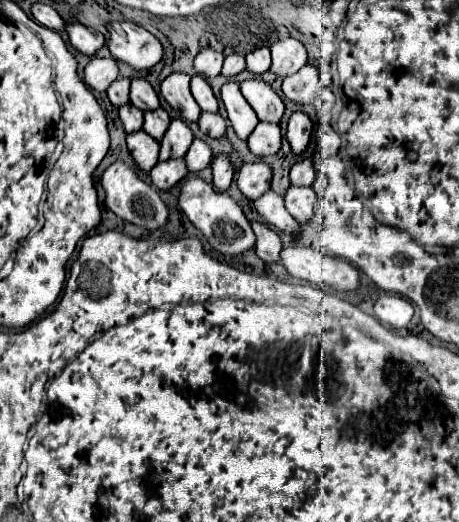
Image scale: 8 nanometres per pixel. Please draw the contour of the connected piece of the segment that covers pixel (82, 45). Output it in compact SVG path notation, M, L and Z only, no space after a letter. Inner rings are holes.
M68 24L66 32L70 38L70 44L86 56L94 56L106 44L104 36L98 30L82 26L82 24Z

